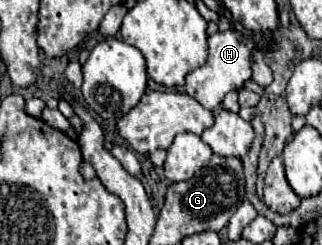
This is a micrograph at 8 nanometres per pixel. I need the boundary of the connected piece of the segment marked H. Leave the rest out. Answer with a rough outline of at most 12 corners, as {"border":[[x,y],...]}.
{"border":[[229,29],[211,35],[207,63],[185,79],[209,111],[251,79],[257,43]]}

